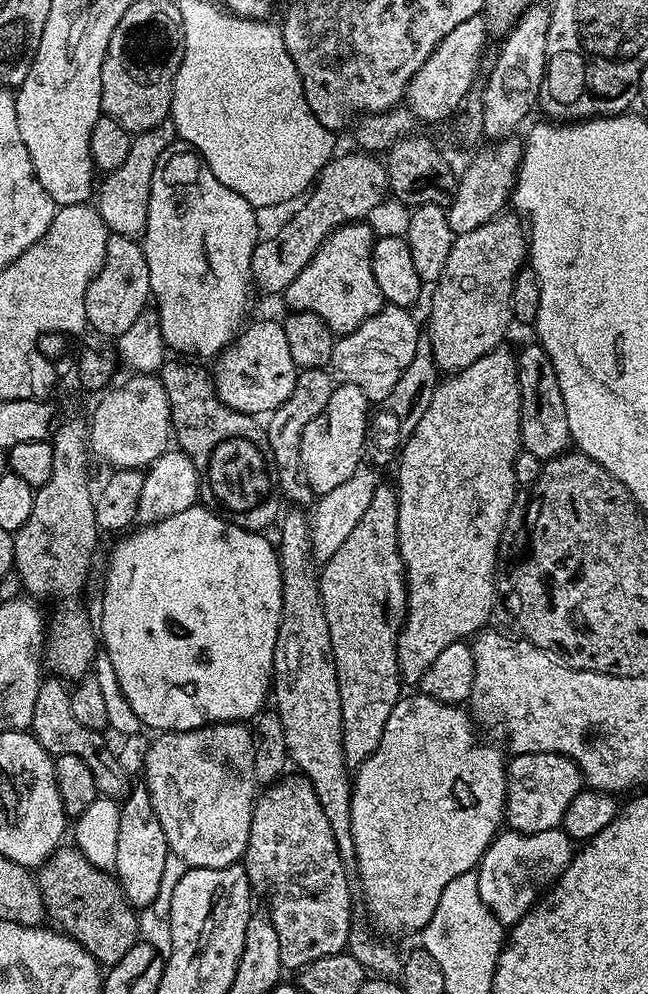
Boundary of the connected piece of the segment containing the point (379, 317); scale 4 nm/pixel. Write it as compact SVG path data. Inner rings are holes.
M390 303L378 310L358 330L347 332L337 339L332 351L331 371L343 383L358 386L367 394L369 401L384 400L394 390L394 382L402 378L402 370L414 362L414 354L418 350L418 342L422 338L422 328L416 325L413 313L407 308L399 308Z

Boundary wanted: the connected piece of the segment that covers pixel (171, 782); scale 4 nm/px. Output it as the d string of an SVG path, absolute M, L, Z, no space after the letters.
M244 722L208 724L189 732L165 732L148 745L143 783L150 794L154 814L158 814L158 822L162 822L169 853L182 858L188 868L228 867L243 857L250 838L252 806L258 795L252 735L253 729Z

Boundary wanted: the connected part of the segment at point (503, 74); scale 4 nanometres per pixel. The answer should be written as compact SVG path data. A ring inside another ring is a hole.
M533 3L510 28L496 58L494 68L484 82L482 126L483 135L492 142L511 137L512 131L531 114L540 99L541 86L547 72L546 36L549 32L549 14L546 5Z

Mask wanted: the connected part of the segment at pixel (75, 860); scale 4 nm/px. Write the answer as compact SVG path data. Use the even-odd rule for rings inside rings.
M61 846L40 865L36 876L47 919L60 932L80 943L101 966L122 962L126 950L138 942L137 909L128 903L119 883L107 871L94 867L75 846Z

